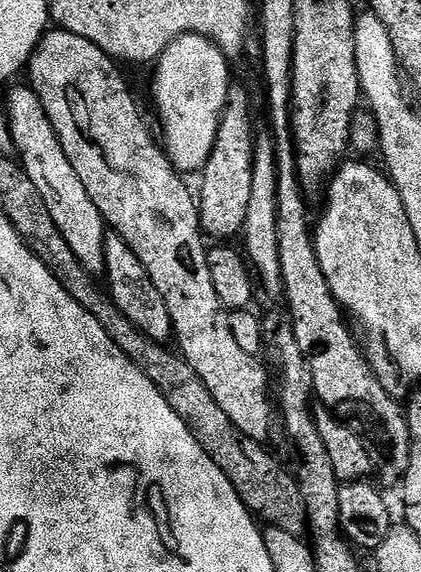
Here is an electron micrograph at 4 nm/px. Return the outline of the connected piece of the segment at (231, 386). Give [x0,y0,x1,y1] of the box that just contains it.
[26,26,277,442]

